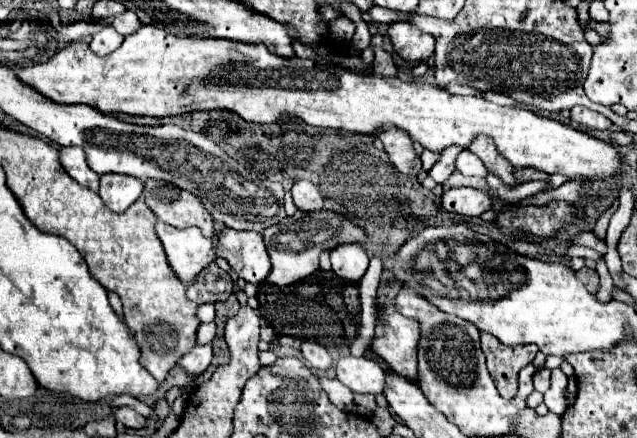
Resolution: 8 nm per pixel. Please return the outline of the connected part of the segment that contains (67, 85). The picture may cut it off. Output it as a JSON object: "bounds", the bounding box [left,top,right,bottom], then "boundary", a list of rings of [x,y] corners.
{"bounds":[19,24,621,180],"boundary":[[[145,24],[141,26],[135,34],[127,36],[123,40],[123,44],[107,54],[107,56],[95,56],[91,50],[89,50],[89,44],[85,42],[73,42],[71,46],[67,46],[65,50],[57,52],[49,62],[45,64],[37,64],[37,66],[29,66],[29,68],[21,68],[19,70],[19,78],[33,86],[37,92],[41,92],[43,96],[51,98],[53,102],[81,102],[81,104],[89,104],[105,114],[137,114],[137,116],[177,116],[177,114],[185,114],[185,112],[195,112],[195,110],[229,110],[237,116],[241,116],[245,122],[257,122],[257,124],[271,124],[271,122],[277,122],[281,116],[297,116],[301,120],[305,120],[307,124],[311,126],[319,126],[319,128],[339,128],[339,130],[349,130],[349,132],[359,132],[359,134],[373,134],[375,130],[381,130],[383,124],[393,124],[401,130],[405,130],[413,140],[421,142],[425,150],[433,150],[433,152],[443,152],[447,146],[451,144],[461,144],[461,146],[469,146],[469,142],[477,136],[477,134],[487,134],[489,138],[495,140],[495,146],[497,150],[517,168],[525,168],[525,166],[531,166],[531,168],[537,168],[541,172],[547,172],[547,174],[563,174],[567,178],[589,178],[589,180],[607,180],[607,178],[615,178],[615,176],[621,176],[621,154],[615,150],[615,146],[611,142],[603,142],[587,132],[581,132],[581,130],[575,130],[563,122],[557,122],[557,120],[551,120],[551,118],[543,118],[543,116],[537,116],[535,112],[531,112],[529,108],[525,106],[497,106],[493,102],[487,102],[479,96],[453,96],[449,94],[445,88],[437,86],[437,84],[431,84],[431,82],[401,82],[399,78],[387,78],[387,76],[363,76],[363,74],[353,74],[349,70],[343,70],[335,64],[323,64],[323,62],[315,62],[315,60],[303,60],[303,58],[277,58],[277,54],[269,54],[269,50],[265,50],[265,46],[253,46],[253,44],[243,44],[243,42],[233,42],[233,40],[217,40],[217,38],[177,38],[169,32],[165,32],[165,28],[161,26],[155,26],[155,24]]]}

